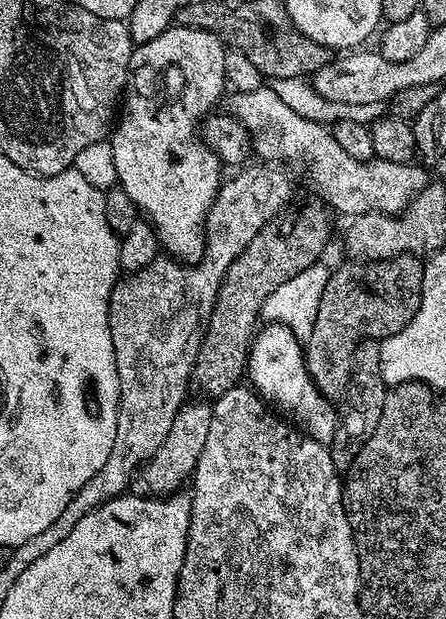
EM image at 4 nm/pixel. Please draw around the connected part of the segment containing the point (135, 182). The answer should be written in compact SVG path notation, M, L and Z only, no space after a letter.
M178 24L168 26L165 32L161 32L161 36L153 36L153 40L138 43L131 51L131 63L127 69L127 89L125 91L127 111L124 114L122 111L118 115L117 121L109 134L109 141L113 148L113 165L117 168L117 186L129 194L133 203L145 215L146 221L151 223L160 247L164 251L168 250L177 261L187 262L183 264L194 264L203 259L203 223L207 220L207 213L221 185L221 177L219 178L219 170L221 171L220 160L201 141L200 125L204 118L216 109L217 106L215 105L219 102L219 96L223 90L225 91L225 83L227 81L227 73L225 72L226 55L225 43L220 35L208 30L201 30L192 26L180 26Z

